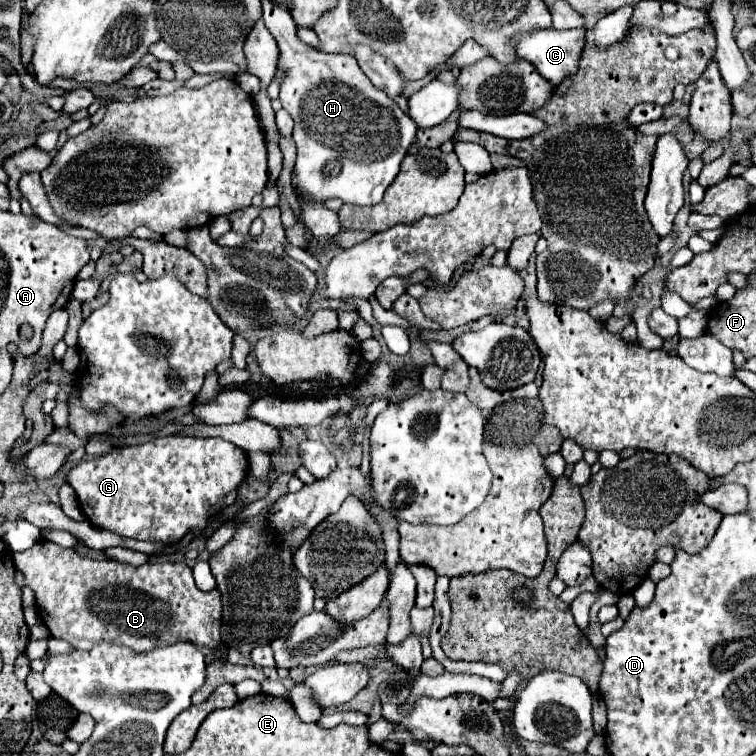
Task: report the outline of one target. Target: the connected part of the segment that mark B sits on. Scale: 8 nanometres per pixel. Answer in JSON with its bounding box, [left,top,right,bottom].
[13,539,223,653]

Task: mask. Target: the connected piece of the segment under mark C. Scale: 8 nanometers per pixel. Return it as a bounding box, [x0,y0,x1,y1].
[517,29,585,87]

